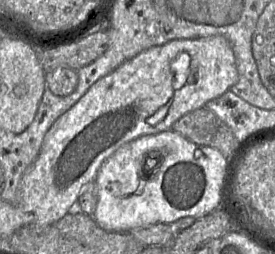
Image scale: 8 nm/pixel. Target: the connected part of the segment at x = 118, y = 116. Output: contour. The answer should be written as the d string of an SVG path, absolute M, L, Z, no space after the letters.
M220 35L195 39L171 40L151 47L95 82L46 133L40 153L24 173L16 206L34 215L35 226L48 227L63 218L84 187L94 182L102 163L118 148L138 137L170 130L185 114L202 108L238 81L236 59L229 41Z

